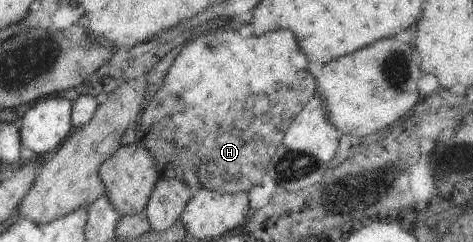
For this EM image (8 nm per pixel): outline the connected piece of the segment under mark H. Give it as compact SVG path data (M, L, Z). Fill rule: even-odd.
M211 29L208 34L198 36L196 40L188 42L180 52L176 55L166 74L158 82L158 88L150 96L150 100L144 104L144 110L138 118L135 125L140 144L150 152L150 156L154 158L154 168L160 177L174 178L180 180L182 184L187 184L194 192L197 189L215 189L216 192L248 192L249 188L256 185L265 173L266 165L270 160L270 156L274 154L278 144L280 144L284 131L290 126L292 119L302 110L302 107L315 92L314 79L310 76L307 69L307 58L300 50L296 37L289 30L276 29L265 32L260 36L252 34L247 37L238 36L238 32L234 30Z

